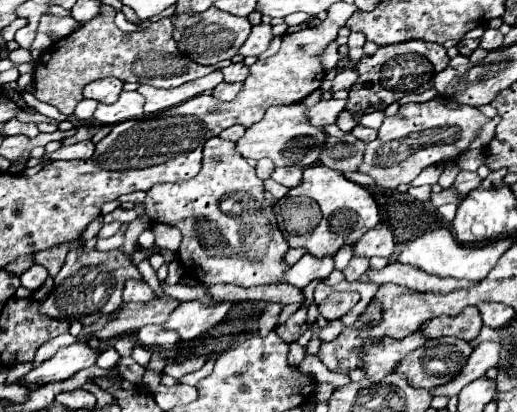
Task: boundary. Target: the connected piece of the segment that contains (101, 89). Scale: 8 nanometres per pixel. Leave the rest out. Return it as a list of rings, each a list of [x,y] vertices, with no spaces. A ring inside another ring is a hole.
[[[107,77],[107,79],[99,79],[99,81],[85,85],[83,97],[95,99],[101,103],[115,103],[119,99],[121,89],[123,89],[123,81],[119,81],[115,77]]]

